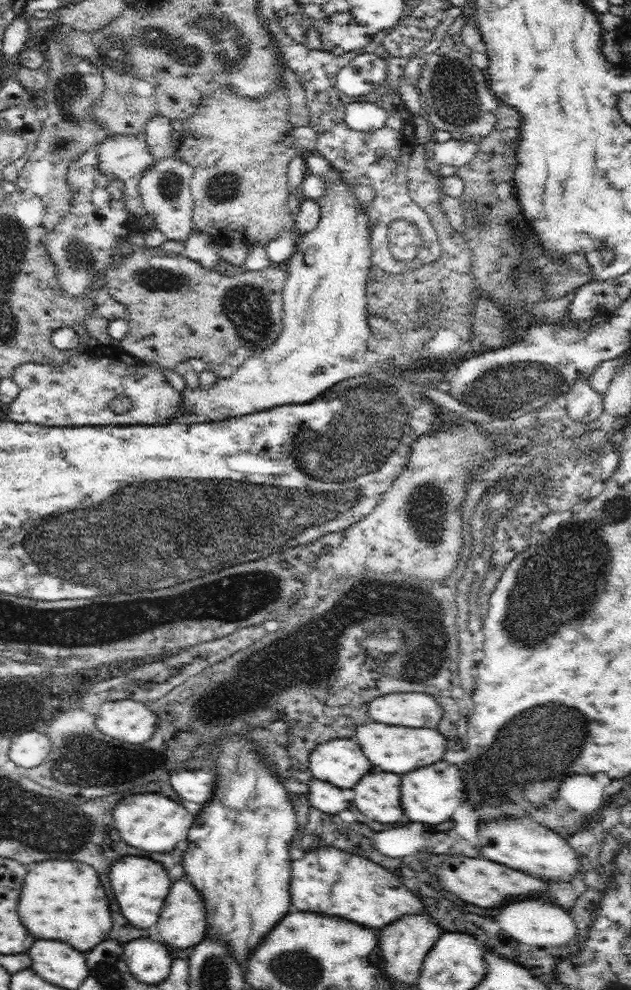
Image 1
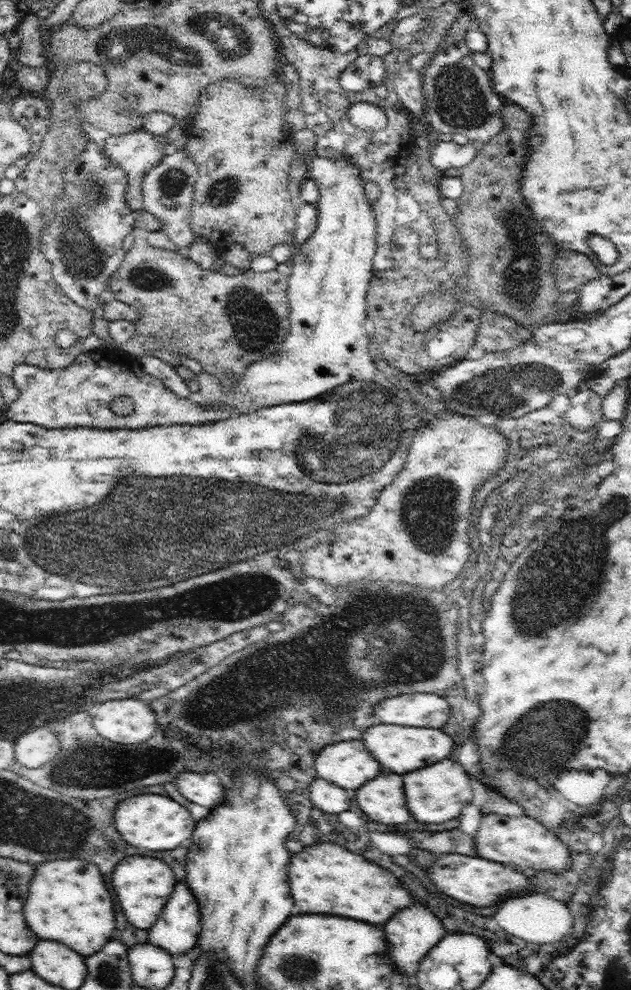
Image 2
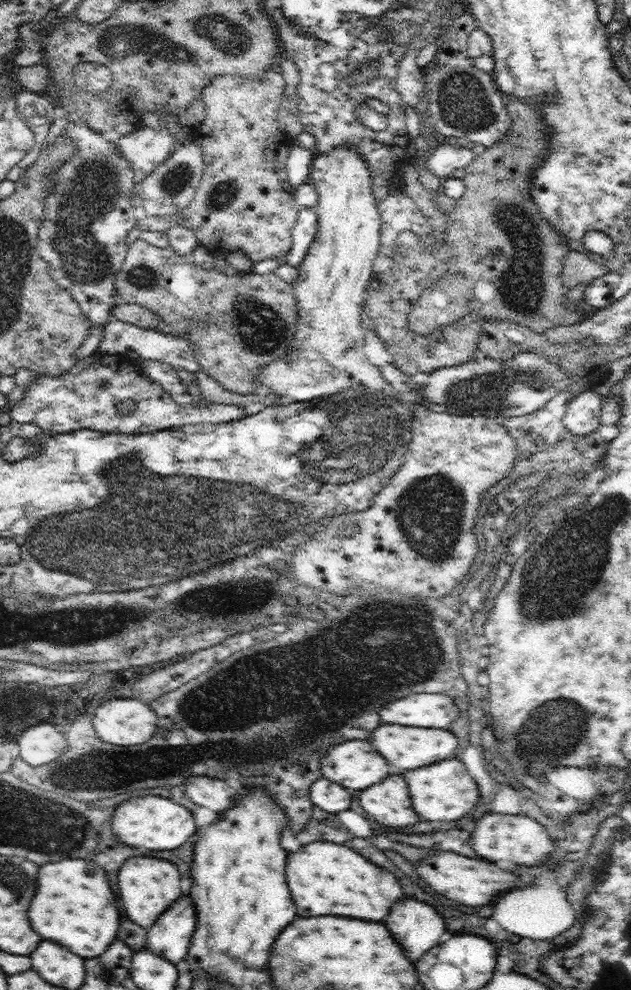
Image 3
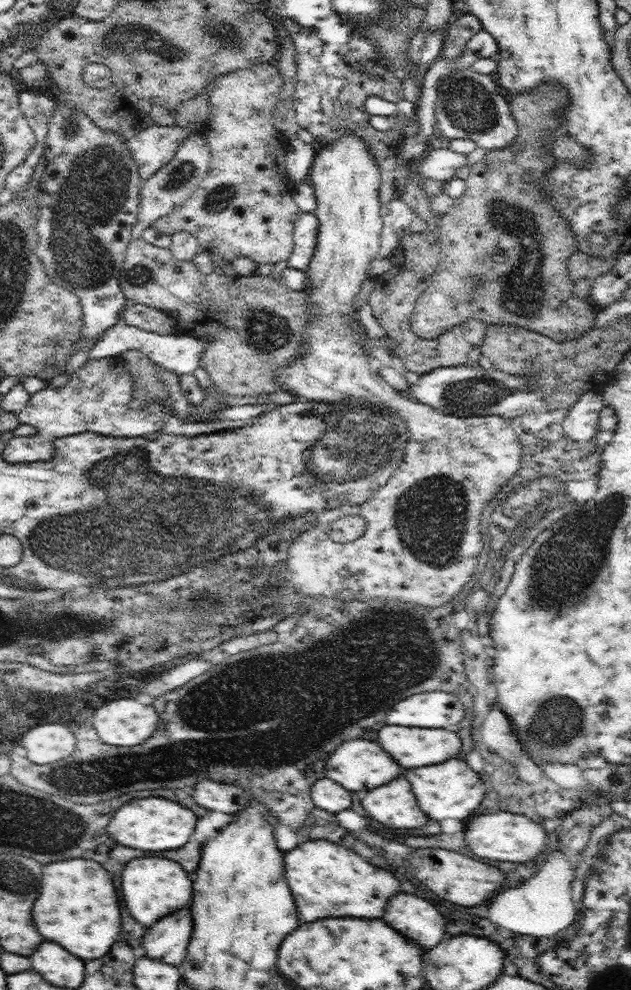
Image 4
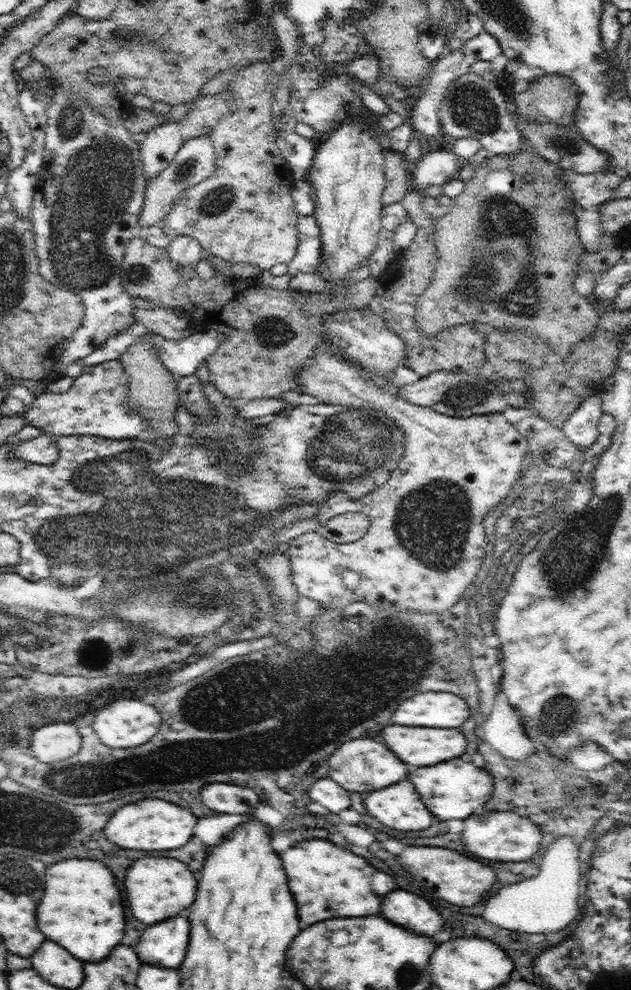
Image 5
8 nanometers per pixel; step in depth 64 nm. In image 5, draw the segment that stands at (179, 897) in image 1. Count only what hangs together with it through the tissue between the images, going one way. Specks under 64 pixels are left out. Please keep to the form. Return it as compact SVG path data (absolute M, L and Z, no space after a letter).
M188 915L174 916L144 930L138 942L138 959L160 967L179 968L188 952Z

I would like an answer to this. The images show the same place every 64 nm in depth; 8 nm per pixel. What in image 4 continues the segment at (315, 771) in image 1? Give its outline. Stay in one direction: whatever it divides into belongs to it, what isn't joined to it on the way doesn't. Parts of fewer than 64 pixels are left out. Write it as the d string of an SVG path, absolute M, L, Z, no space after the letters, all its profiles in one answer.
M350 740L340 744L326 762L326 778L342 784L346 790L370 790L382 786L398 776L398 764L376 744L364 740Z

